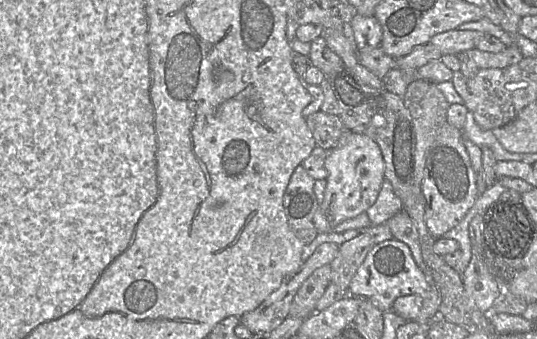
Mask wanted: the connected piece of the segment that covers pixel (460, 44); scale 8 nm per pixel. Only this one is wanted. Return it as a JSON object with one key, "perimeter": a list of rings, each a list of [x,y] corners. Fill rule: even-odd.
{"perimeter":[[[454,29],[433,36],[430,43],[443,55],[459,55],[476,48],[477,44],[488,36],[491,35],[480,31]]]}

